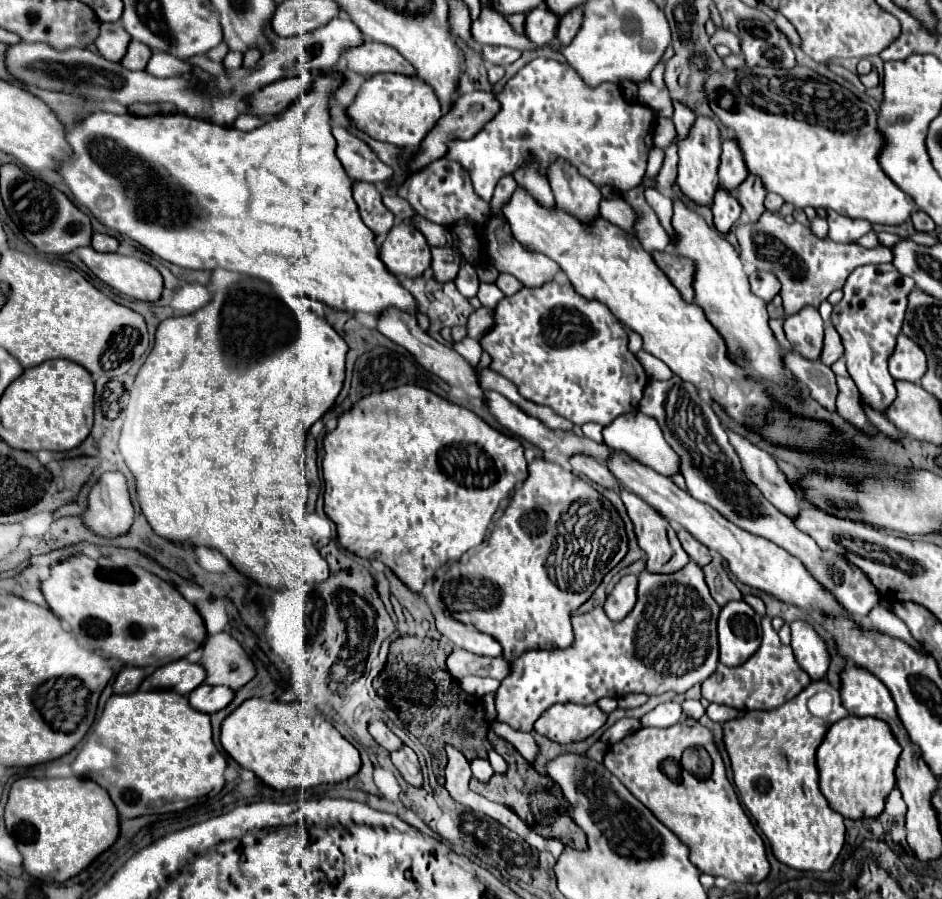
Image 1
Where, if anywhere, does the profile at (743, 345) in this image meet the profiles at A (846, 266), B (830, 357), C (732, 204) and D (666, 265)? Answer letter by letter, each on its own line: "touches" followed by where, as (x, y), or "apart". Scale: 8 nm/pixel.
A: touches (740, 258)
B: apart
C: touches (719, 231)
D: touches (695, 270)

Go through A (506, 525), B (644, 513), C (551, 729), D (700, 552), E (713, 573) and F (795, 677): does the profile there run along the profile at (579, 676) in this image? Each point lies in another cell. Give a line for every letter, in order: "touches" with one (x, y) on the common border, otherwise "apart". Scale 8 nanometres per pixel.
A: touches (551, 648)
B: touches (666, 572)
C: touches (558, 703)
D: touches (697, 563)
E: touches (709, 589)
F: touches (710, 675)

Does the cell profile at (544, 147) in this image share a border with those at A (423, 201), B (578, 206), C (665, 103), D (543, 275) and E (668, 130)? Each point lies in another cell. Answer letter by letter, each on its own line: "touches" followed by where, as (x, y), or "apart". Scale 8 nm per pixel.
A: touches (468, 176)
B: touches (576, 170)
C: touches (648, 107)
D: touches (496, 183)
E: touches (654, 132)

